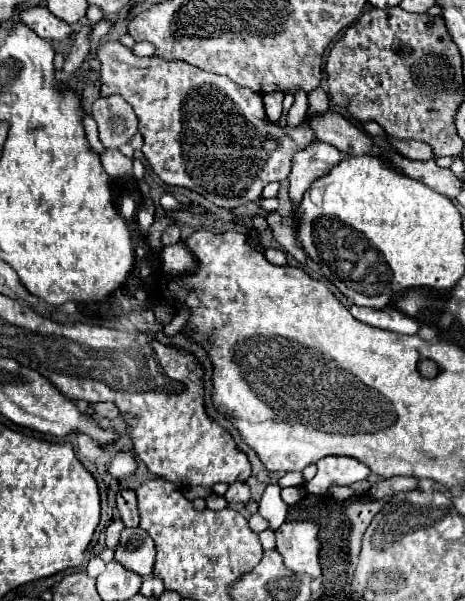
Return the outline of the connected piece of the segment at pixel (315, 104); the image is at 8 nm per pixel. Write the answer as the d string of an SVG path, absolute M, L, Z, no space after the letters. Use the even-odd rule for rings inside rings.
M319 87L309 93L309 111L315 111L315 115L323 115L325 109L329 109L329 99L327 93Z

